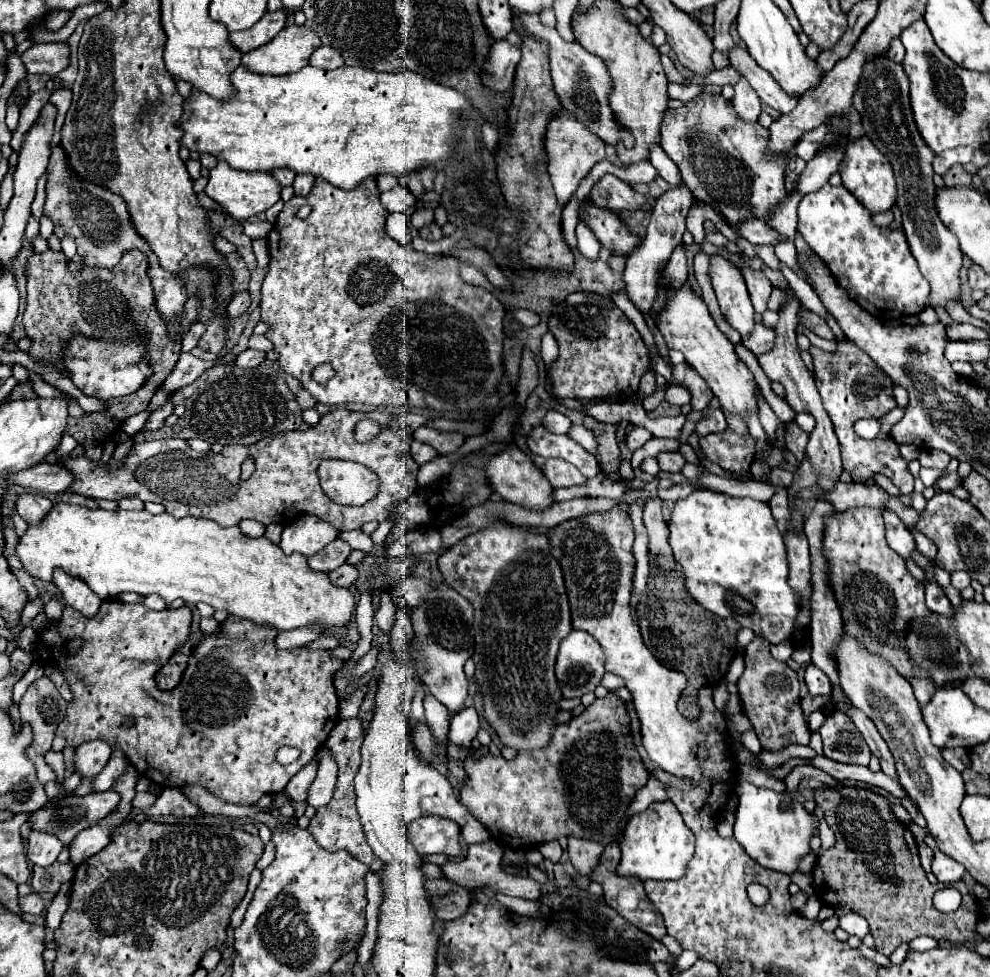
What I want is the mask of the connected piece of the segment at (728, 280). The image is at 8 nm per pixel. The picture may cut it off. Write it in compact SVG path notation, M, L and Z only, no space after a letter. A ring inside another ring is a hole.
M713 255L711 257L711 283L717 293L717 301L727 323L735 331L739 331L741 337L749 337L755 327L755 309L749 299L741 271L731 261L719 255Z

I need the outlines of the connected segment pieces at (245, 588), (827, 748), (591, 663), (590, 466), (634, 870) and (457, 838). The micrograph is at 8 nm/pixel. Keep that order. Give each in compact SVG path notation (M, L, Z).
M59 503L51 509L51 513L47 515L47 519L41 523L41 525L35 525L35 527L29 527L25 537L19 539L19 545L17 545L17 557L21 559L25 571L29 571L33 577L37 579L43 579L43 581L51 581L51 573L55 567L63 567L67 573L75 575L75 577L81 577L99 597L103 599L111 599L123 591L131 591L131 593L139 593L139 595L149 595L149 593L155 593L159 597L163 597L167 603L173 601L173 599L183 599L185 603L207 603L211 605L215 611L227 611L229 615L235 615L239 619L247 619L255 625L265 625L265 627L271 627L275 629L277 633L283 633L283 631L293 631L293 629L299 629L299 627L307 627L307 625L323 625L327 629L343 629L347 627L347 623L351 621L353 617L353 609L355 609L355 601L353 601L353 595L349 589L343 589L343 587L335 587L327 573L319 573L319 571L313 571L309 565L307 565L307 559L301 555L301 553L293 553L293 555L285 555L281 551L279 545L273 545L269 539L265 537L259 537L259 539L251 539L251 537L245 537L239 533L239 527L221 527L217 521L211 521L211 519L195 519L195 517L183 517L183 519L175 519L173 515L169 513L161 513L161 515L151 515L149 511L103 511L103 509L87 509L87 507L79 507L79 505L67 505L67 503Z
M833 711L827 715L825 723L819 729L819 735L823 737L823 753L829 759L835 759L839 763L855 763L855 765L869 765L871 751L867 743L863 743L863 737L859 735L859 729L841 711Z
M571 631L559 647L555 675L561 695L581 697L595 691L605 673L605 655L599 643L587 631Z
M543 425L533 427L533 431L527 437L527 447L541 457L561 457L579 467L583 475L595 477L599 473L599 463L591 453L587 453L579 443L575 443L567 435L551 433Z
M671 801L653 803L651 809L655 815L633 815L625 827L623 839L621 839L621 863L617 867L617 875L621 877L639 877L641 881L647 879L681 879L685 875L687 863L693 859L695 849L695 837L685 827L681 813Z
M423 817L413 821L407 829L407 837L421 857L431 853L459 857L463 851L459 825L445 817Z

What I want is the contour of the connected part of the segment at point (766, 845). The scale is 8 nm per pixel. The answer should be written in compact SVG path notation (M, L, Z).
M743 779L737 781L735 791L739 795L739 805L735 811L735 839L761 867L787 875L795 873L799 859L809 853L809 839L817 829L817 817L809 815L805 807L789 793L757 787Z

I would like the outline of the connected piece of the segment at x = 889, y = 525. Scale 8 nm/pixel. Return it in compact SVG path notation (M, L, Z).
M885 509L883 513L885 519L885 531L887 531L887 543L893 551L897 551L903 559L911 559L913 551L917 551L915 539L911 531L903 525L903 521L897 517L897 513Z

